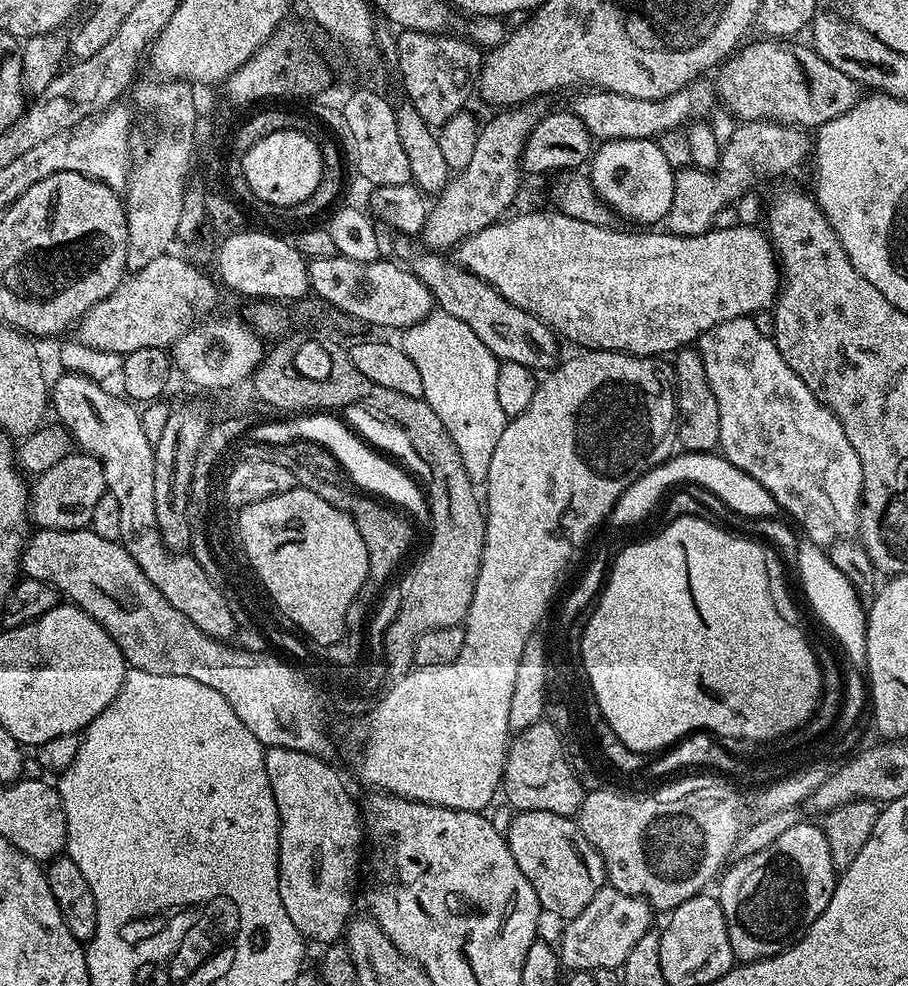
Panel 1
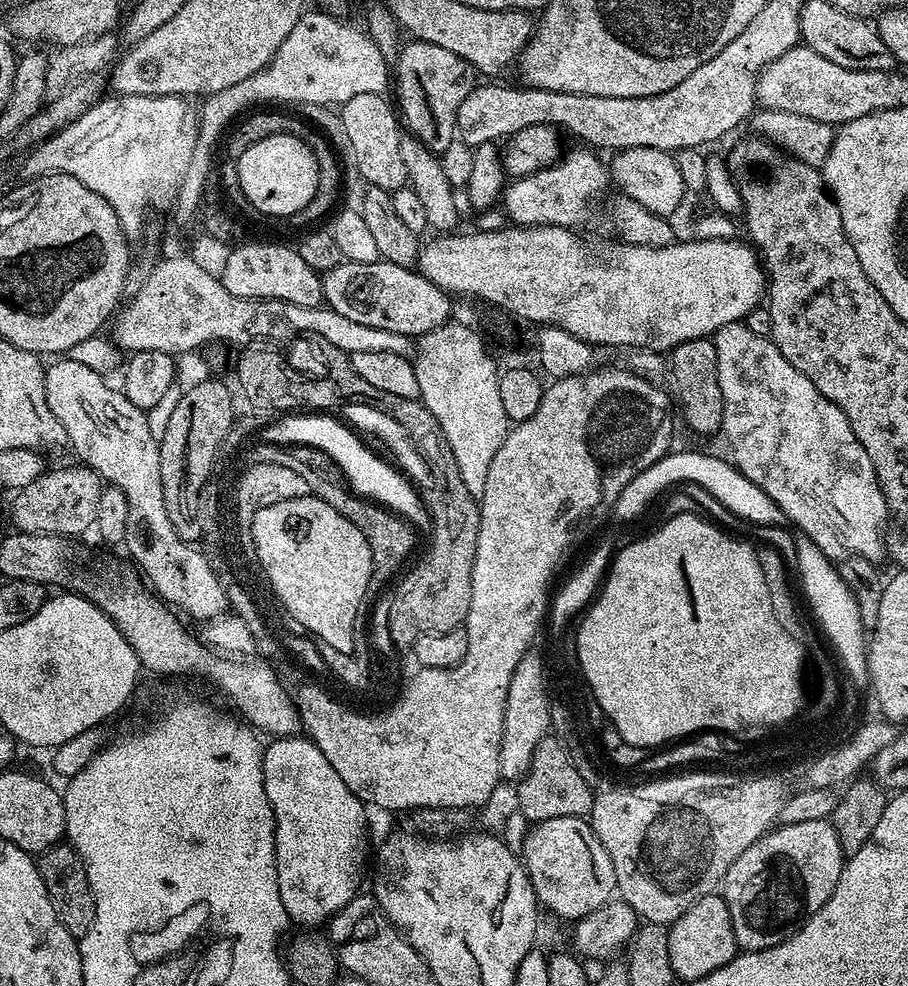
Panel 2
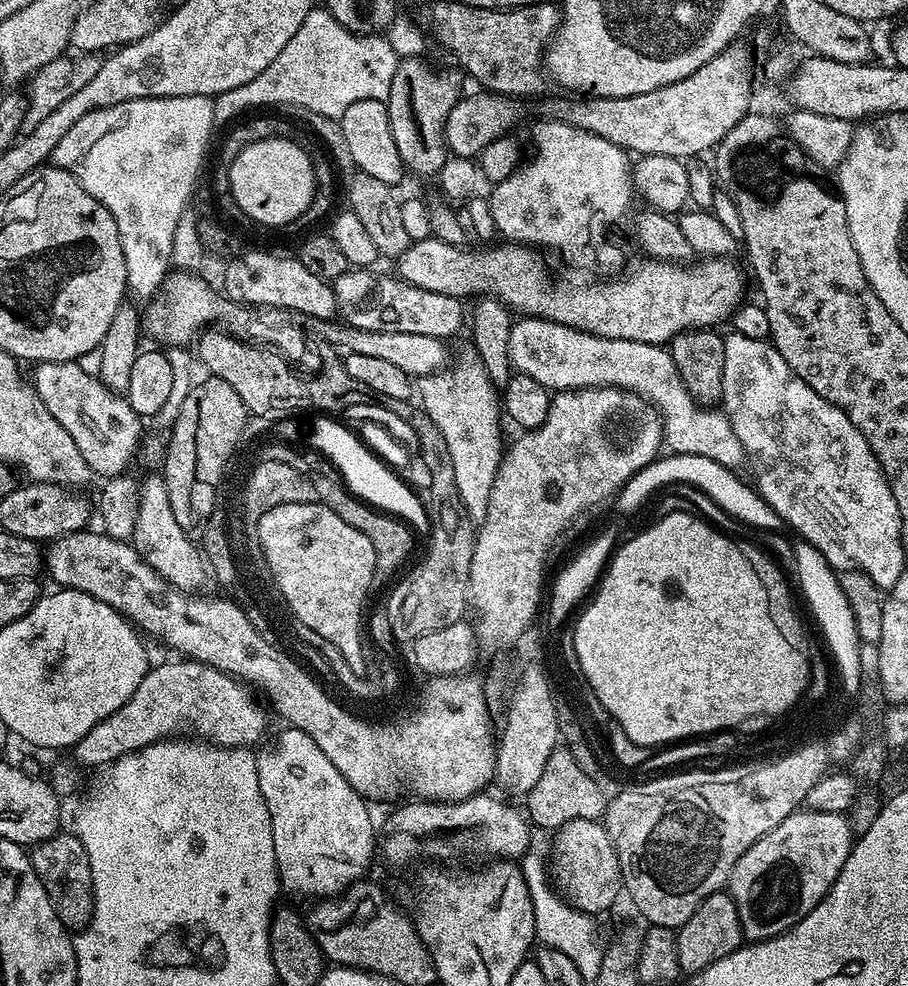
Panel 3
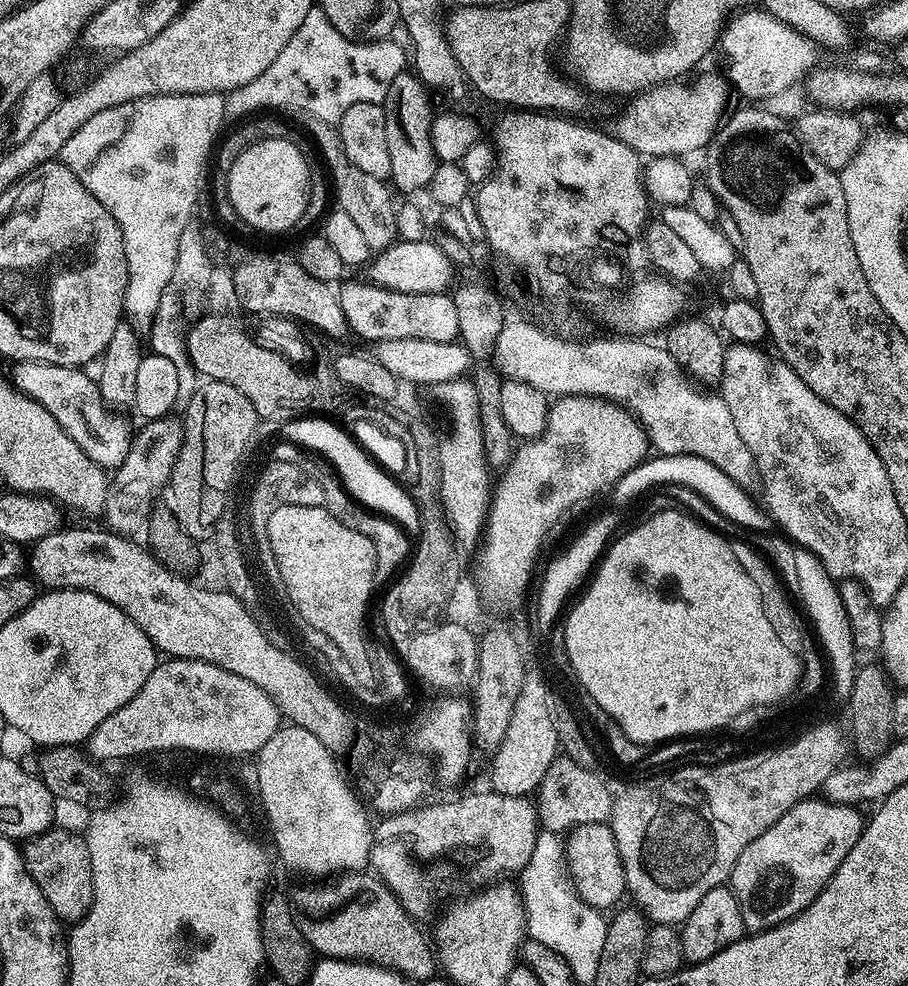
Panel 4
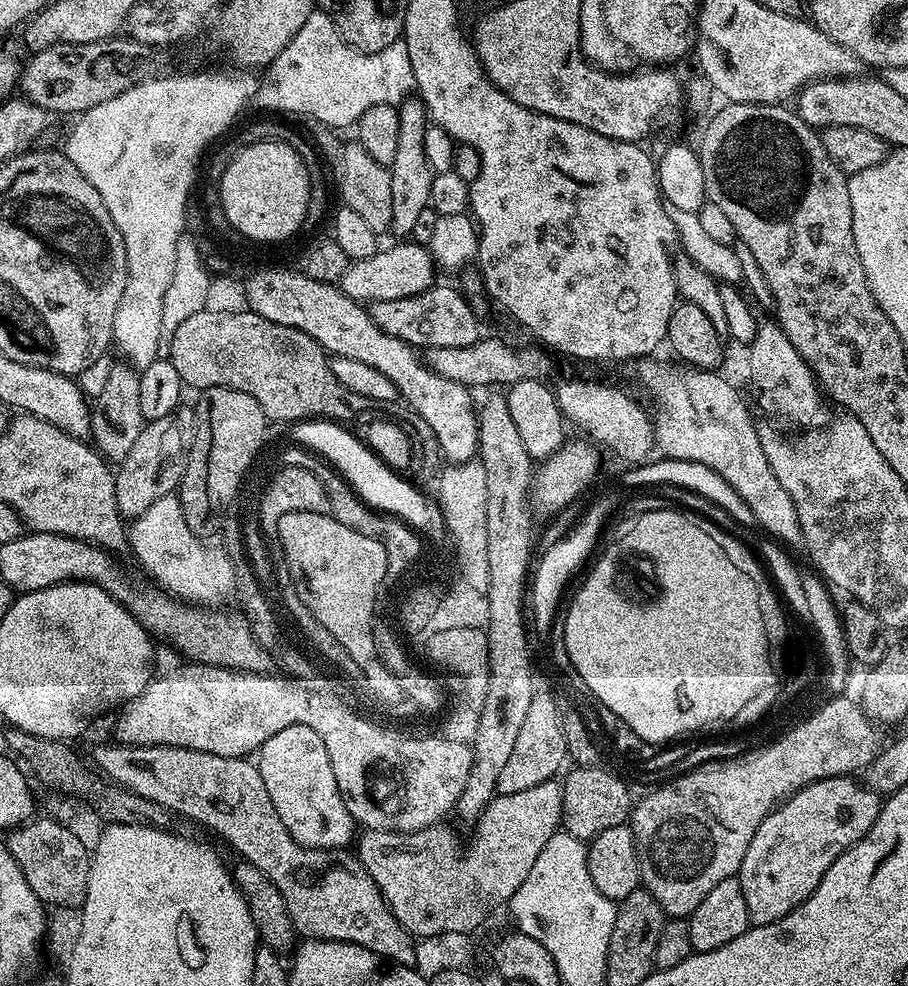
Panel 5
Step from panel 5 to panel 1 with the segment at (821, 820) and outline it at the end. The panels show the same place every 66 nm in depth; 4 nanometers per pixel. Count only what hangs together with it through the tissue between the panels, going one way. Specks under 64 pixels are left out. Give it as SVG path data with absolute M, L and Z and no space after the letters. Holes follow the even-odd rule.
M819 823L794 825L764 850L737 859L718 880L718 899L726 918L733 957L740 962L761 960L797 944L818 914L826 910L837 879L830 845Z

